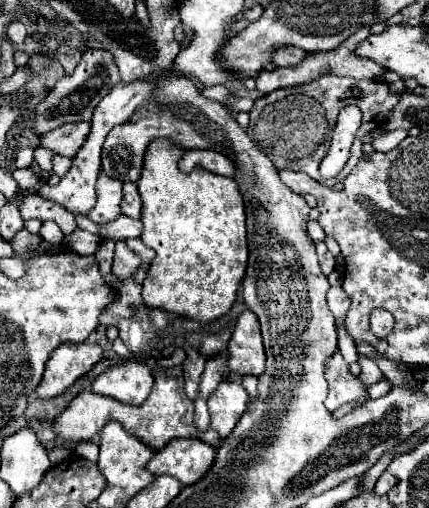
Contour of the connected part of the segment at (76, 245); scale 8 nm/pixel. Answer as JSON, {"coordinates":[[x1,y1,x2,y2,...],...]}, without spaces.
{"coordinates":[[79,228,65,236,64,241,74,252,81,255,95,254,101,243,100,237]]}

